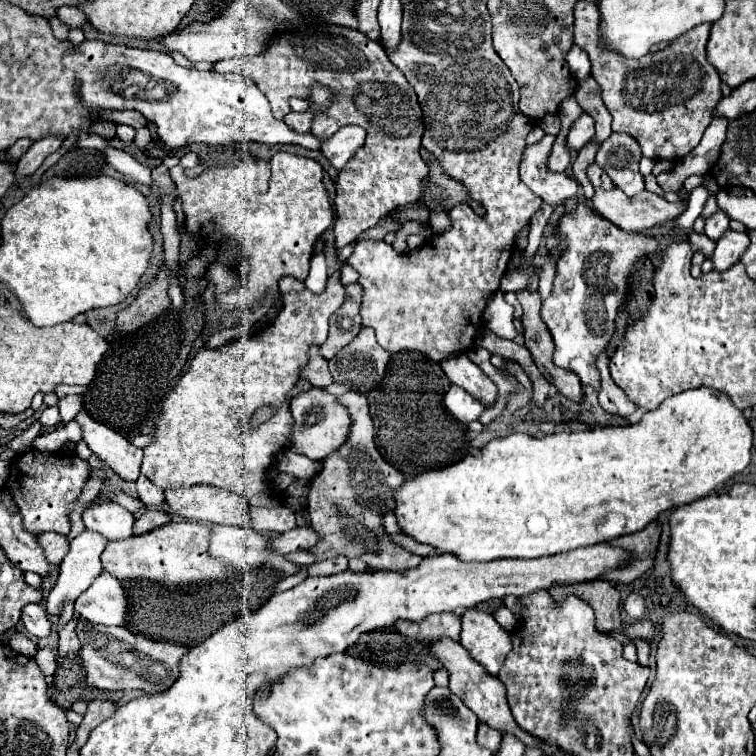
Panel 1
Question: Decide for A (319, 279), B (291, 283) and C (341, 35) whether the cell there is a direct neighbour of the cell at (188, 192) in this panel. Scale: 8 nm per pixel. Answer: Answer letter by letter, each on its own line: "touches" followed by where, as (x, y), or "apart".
A: touches (309, 268)
B: touches (291, 276)
C: touches (334, 216)

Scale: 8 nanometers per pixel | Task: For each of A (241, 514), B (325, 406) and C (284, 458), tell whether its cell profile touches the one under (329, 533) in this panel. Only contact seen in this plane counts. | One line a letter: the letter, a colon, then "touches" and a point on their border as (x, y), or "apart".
A: apart
B: touches (349, 427)
C: touches (319, 471)

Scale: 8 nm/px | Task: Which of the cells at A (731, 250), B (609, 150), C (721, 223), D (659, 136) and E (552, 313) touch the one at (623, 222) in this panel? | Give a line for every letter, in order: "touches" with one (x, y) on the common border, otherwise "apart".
A: apart
B: touches (628, 194)
C: apart
D: apart
E: touches (611, 220)

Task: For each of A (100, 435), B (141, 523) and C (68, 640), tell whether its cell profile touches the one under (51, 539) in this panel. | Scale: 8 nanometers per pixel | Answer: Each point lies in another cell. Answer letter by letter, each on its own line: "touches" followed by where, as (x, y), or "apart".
A: apart
B: apart
C: apart

